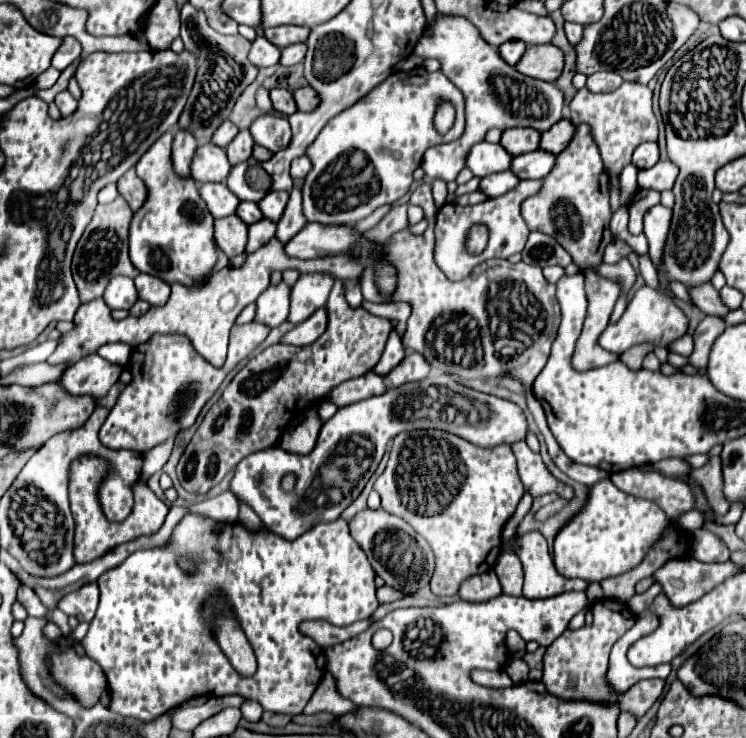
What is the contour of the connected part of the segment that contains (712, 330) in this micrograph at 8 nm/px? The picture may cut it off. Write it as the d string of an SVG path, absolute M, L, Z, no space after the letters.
M706 316L702 320L702 324L698 324L698 328L694 332L694 352L688 358L692 366L706 368L712 344L724 332L724 328L726 328L726 322L722 318L718 318L718 316Z

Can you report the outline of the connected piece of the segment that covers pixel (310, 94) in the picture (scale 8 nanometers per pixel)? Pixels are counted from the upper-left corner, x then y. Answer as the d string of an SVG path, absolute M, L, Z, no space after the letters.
M306 86L306 88L296 90L294 92L294 100L298 104L298 110L302 110L302 112L312 112L320 104L320 96L316 94L316 90L312 86Z

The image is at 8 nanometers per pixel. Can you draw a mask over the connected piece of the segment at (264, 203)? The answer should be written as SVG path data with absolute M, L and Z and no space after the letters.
M268 192L268 196L264 196L264 200L260 200L258 206L268 220L278 222L288 204L288 196L288 192Z

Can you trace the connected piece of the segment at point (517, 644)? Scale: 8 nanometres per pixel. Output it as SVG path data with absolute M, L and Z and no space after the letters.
M509 630L507 632L506 644L514 657L522 657L526 653L526 642L515 630Z

